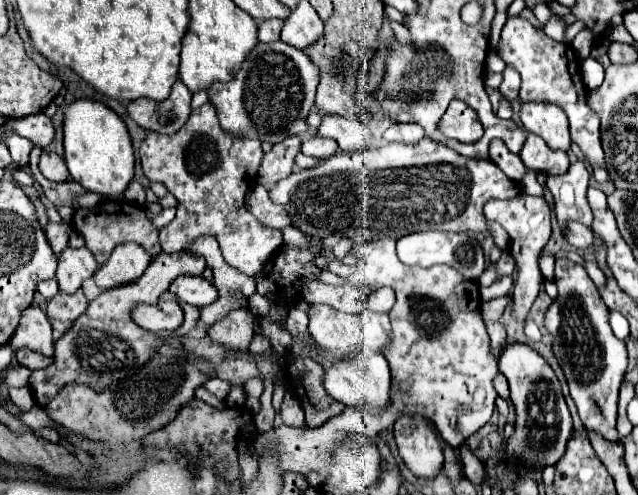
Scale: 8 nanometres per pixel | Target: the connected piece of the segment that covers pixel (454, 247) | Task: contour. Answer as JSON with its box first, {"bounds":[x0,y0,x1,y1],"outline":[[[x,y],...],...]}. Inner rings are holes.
{"bounds":[398,232,484,282],"outline":[[[414,232],[398,240],[398,258],[400,262],[408,266],[420,266],[430,268],[436,264],[446,264],[456,268],[456,272],[462,274],[462,278],[478,282],[478,278],[484,272],[484,254],[480,244],[470,238],[468,234],[456,234],[456,232]]]}

